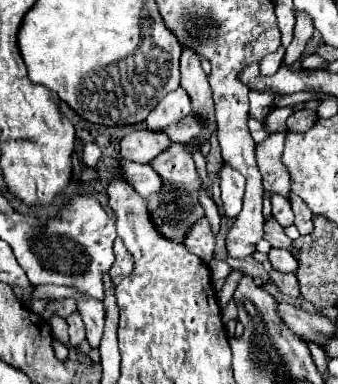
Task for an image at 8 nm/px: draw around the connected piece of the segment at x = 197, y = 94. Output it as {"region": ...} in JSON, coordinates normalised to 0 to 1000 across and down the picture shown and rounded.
{"region":[[[538,122],[538,148],[533,148],[533,190],[538,190],[538,211],[533,221],[562,242],[568,258],[568,289],[574,294],[598,294],[598,305],[609,305],[609,346],[598,346],[598,357],[586,357],[586,367],[609,367],[621,362],[639,315],[633,315],[633,263],[627,263],[627,242],[621,242],[621,216],[615,216],[615,195],[598,185],[592,169],[592,143],[568,128],[568,122]]]}

